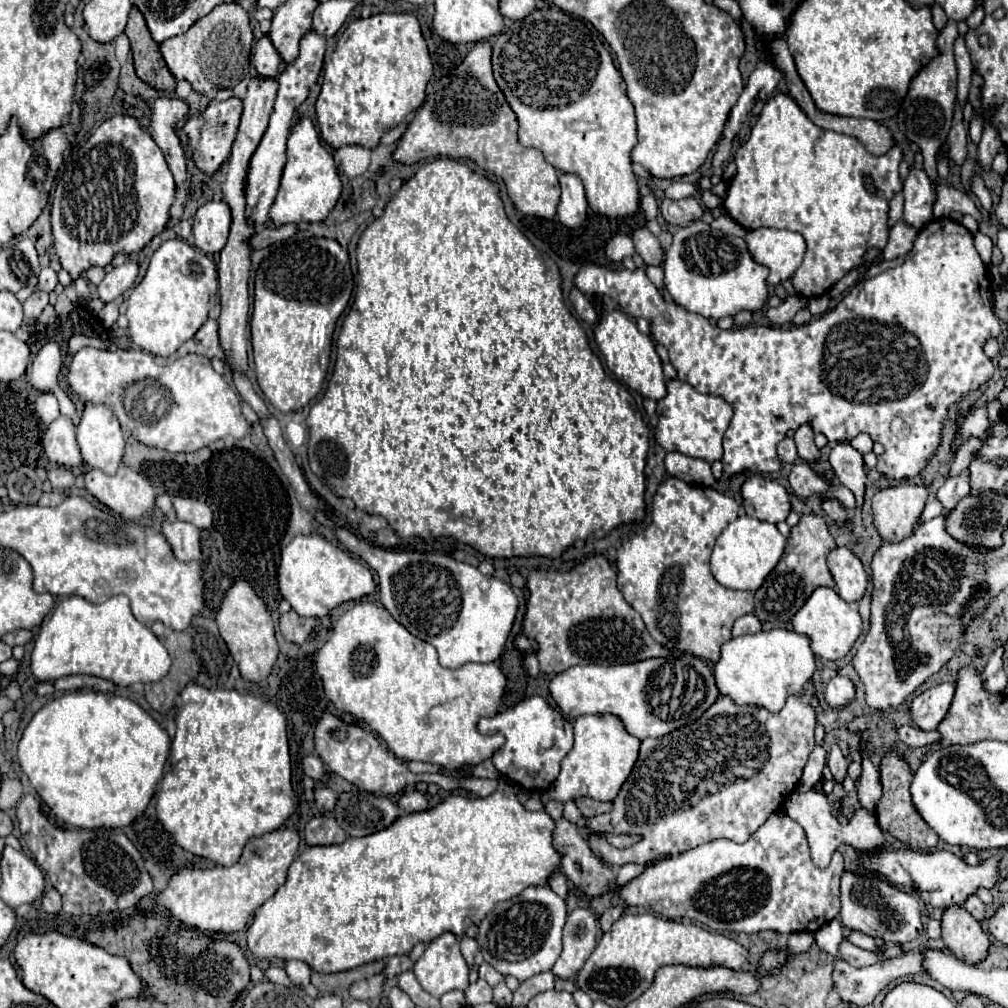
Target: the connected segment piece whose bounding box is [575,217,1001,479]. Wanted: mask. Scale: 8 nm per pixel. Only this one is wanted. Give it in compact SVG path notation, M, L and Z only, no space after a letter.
M949 217L933 219L931 223L927 223L917 233L917 237L913 241L913 249L907 255L897 257L893 261L881 261L877 265L871 265L865 279L855 283L851 287L851 291L845 295L845 299L841 303L837 303L835 309L831 309L829 313L823 313L821 317L813 317L809 323L805 323L801 327L791 327L791 329L749 325L749 327L733 327L733 329L723 331L717 325L711 325L705 317L701 317L697 313L691 313L691 311L683 309L681 305L667 303L663 293L657 291L657 287L649 281L645 271L641 271L641 269L637 269L637 271L629 271L629 269L611 271L611 269L601 267L601 265L585 265L577 273L575 285L585 295L611 295L619 303L621 311L631 315L631 317L647 317L647 319L651 319L651 333L653 333L657 343L667 347L669 359L671 359L671 365L677 371L677 377L681 381L693 385L701 393L711 393L711 395L723 397L733 407L733 421L729 423L729 427L725 431L725 437L723 437L725 455L721 459L723 471L727 475L735 475L735 473L741 473L741 471L777 473L781 469L781 463L779 463L779 457L777 457L777 443L785 439L789 429L797 429L803 423L811 423L813 431L815 433L825 433L831 443L851 441L859 433L869 433L873 437L873 441L877 441L877 443L881 443L885 447L885 453L878 456L875 467L879 473L883 473L889 479L917 477L921 473L921 469L929 463L929 459L935 455L935 451L937 451L937 447L941 443L941 429L943 429L943 423L945 423L945 419L949 415L949 407L955 405L957 401L961 401L967 393L977 391L981 385L985 385L991 379L995 367L993 367L991 359L983 353L983 345L985 345L987 339L995 339L995 337L1001 335L1001 323L993 313L993 287L991 287L991 279L987 275L987 265L981 261L981 257L979 257L979 253L977 253L977 249L973 245L973 235L969 233L969 229L963 227L961 223L949 219Z

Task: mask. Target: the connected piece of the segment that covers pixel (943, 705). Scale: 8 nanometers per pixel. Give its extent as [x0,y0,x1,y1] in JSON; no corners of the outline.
[909,683,955,731]

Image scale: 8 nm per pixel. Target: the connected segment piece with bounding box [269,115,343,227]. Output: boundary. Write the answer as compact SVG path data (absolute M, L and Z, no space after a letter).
M307 115L301 117L287 141L287 163L285 163L281 187L269 211L269 217L277 227L285 223L299 223L299 221L309 221L309 223L325 221L329 211L335 207L341 195L341 189L343 185L337 175L333 155L321 145L321 139L317 135L317 129L311 117Z

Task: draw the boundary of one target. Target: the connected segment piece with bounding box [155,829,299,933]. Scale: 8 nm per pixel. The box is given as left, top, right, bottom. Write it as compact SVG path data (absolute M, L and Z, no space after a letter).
M277 829L271 831L263 837L251 839L245 849L241 859L231 865L231 867L211 867L211 869L179 869L173 871L167 887L155 895L155 903L161 909L171 911L171 915L191 927L197 927L201 931L211 931L211 933L237 933L243 931L253 917L253 913L285 883L287 879L287 869L293 863L295 855L299 849L299 835L289 829Z

